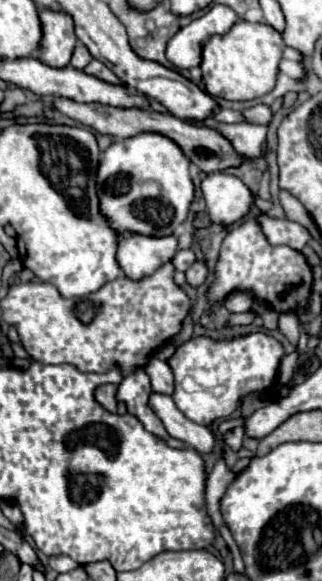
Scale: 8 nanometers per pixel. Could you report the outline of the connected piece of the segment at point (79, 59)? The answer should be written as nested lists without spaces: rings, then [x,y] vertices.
[[[79,41],[79,43],[75,45],[73,57],[71,57],[71,67],[75,67],[75,69],[83,69],[91,59],[93,59],[93,57],[91,57],[91,53],[89,53],[89,51],[87,51],[87,47]]]

